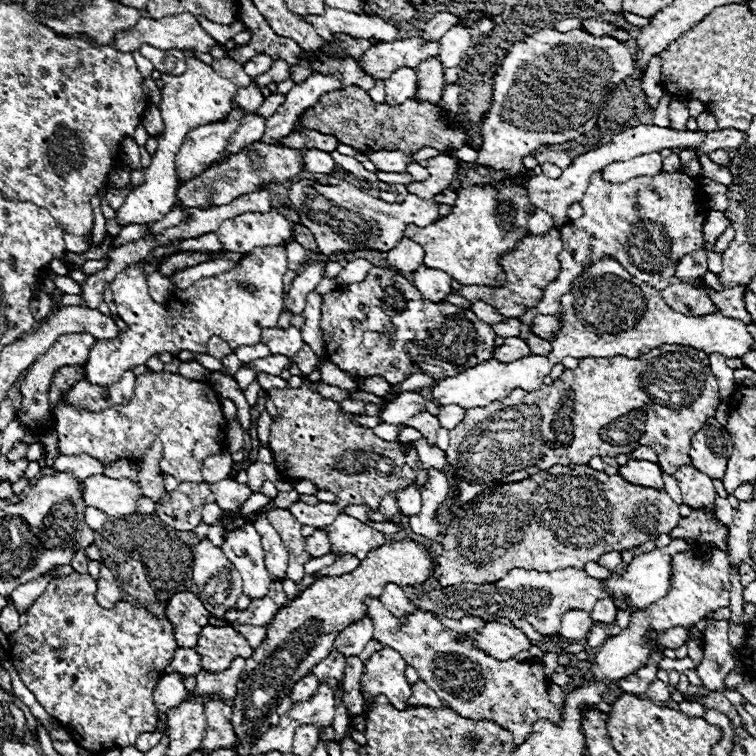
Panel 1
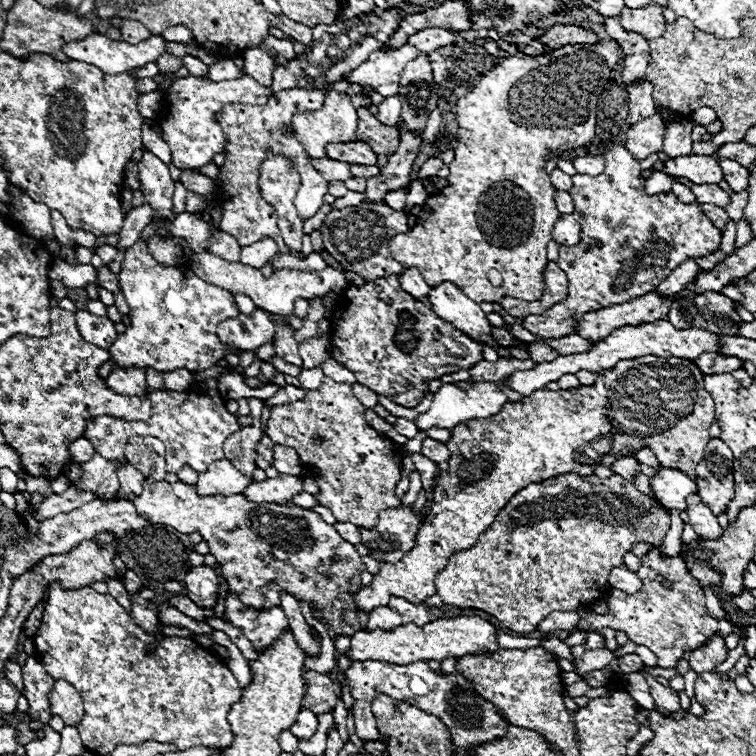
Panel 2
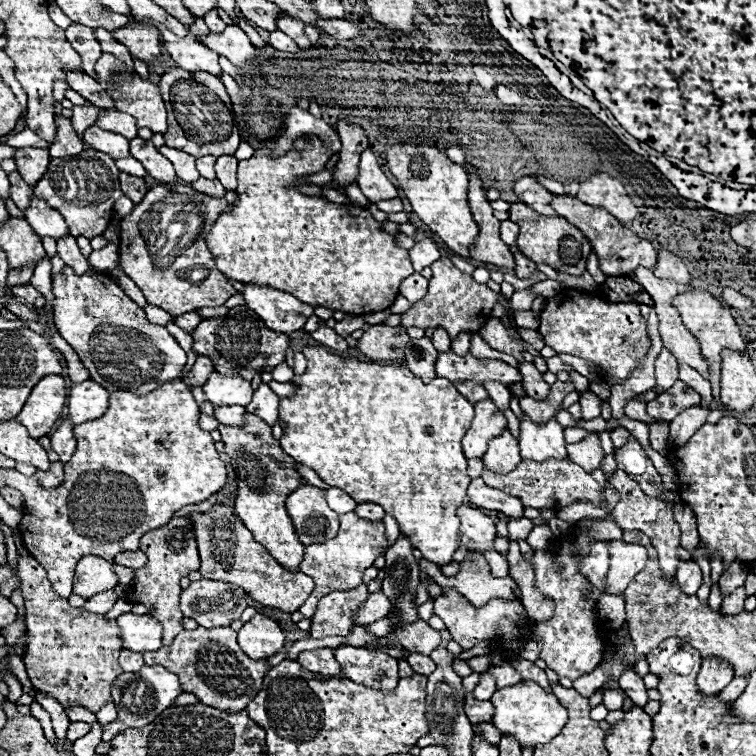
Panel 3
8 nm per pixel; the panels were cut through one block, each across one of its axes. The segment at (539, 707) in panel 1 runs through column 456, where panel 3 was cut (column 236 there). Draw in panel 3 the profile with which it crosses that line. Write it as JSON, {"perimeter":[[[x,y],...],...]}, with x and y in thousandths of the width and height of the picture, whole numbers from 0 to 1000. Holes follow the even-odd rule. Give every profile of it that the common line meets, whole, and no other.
{"perimeter":[[[304,828],[241,833],[225,854],[214,854],[206,862],[190,862],[190,873],[196,881],[222,884],[222,889],[235,894],[241,915],[257,918],[267,931],[296,942],[320,942],[339,923],[339,915],[344,915],[347,899],[357,886],[357,878],[349,870],[333,873],[317,860],[312,836]]]}

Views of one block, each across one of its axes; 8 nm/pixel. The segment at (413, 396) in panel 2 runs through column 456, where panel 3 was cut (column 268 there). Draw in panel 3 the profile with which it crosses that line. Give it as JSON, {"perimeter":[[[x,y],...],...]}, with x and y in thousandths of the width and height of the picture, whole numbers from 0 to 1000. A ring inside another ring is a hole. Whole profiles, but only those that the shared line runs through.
{"perimeter":[[[328,405],[304,407],[296,421],[272,421],[262,429],[254,442],[254,463],[262,471],[275,471],[283,479],[286,492],[291,495],[317,495],[325,503],[333,503],[336,495],[360,492],[368,481],[376,479],[376,466],[381,460],[381,444],[368,442],[349,431],[349,426]]]}

